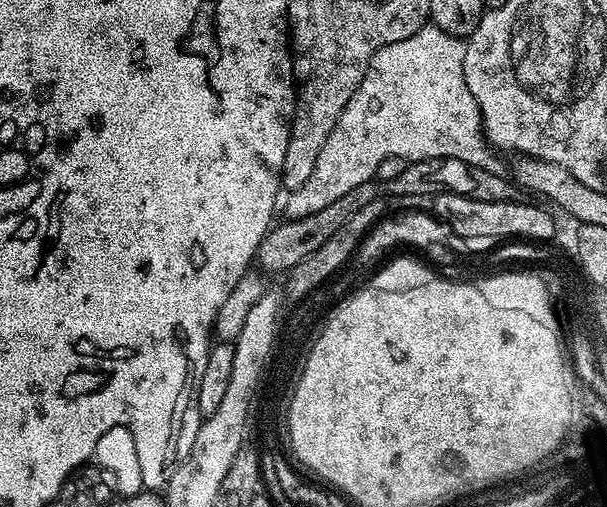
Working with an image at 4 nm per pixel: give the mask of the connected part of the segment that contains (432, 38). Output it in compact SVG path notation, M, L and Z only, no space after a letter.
M431 22L411 34L411 38L403 38L403 42L391 42L391 46L380 48L371 58L363 82L359 82L343 114L339 114L335 130L327 134L327 142L323 142L323 150L319 150L319 158L315 158L311 178L307 178L299 190L288 193L289 201L283 204L284 215L291 220L307 218L307 214L315 214L315 210L331 206L331 202L355 190L355 186L370 183L384 160L412 162L427 158L459 158L459 162L489 168L494 153L481 126L481 107L475 102L471 90L467 90L467 82L463 78L464 53L465 40L462 37L447 34Z

